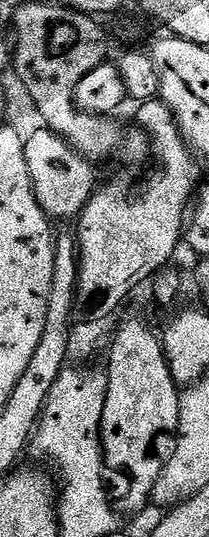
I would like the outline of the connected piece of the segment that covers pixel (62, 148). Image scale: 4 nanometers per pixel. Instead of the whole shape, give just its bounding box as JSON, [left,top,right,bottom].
[23,127,97,222]

